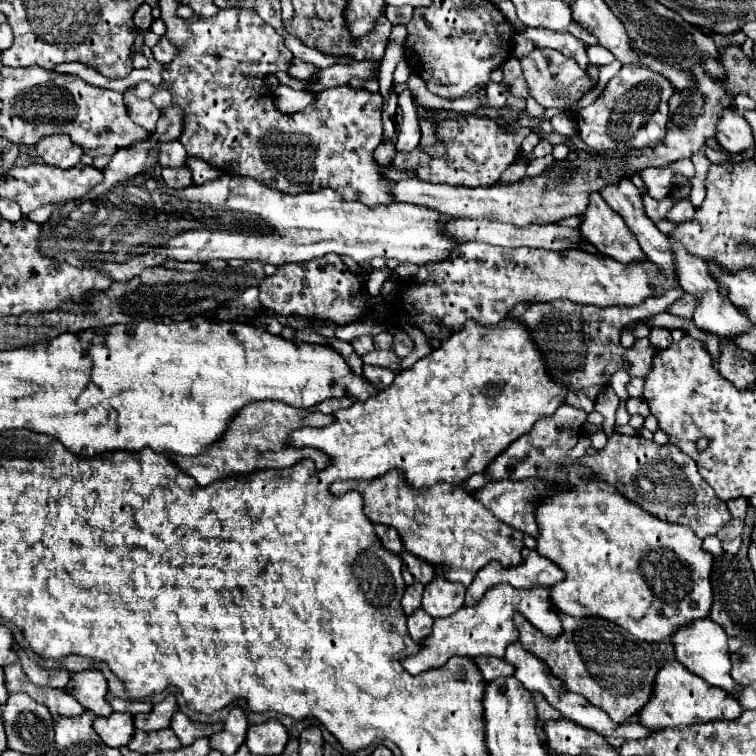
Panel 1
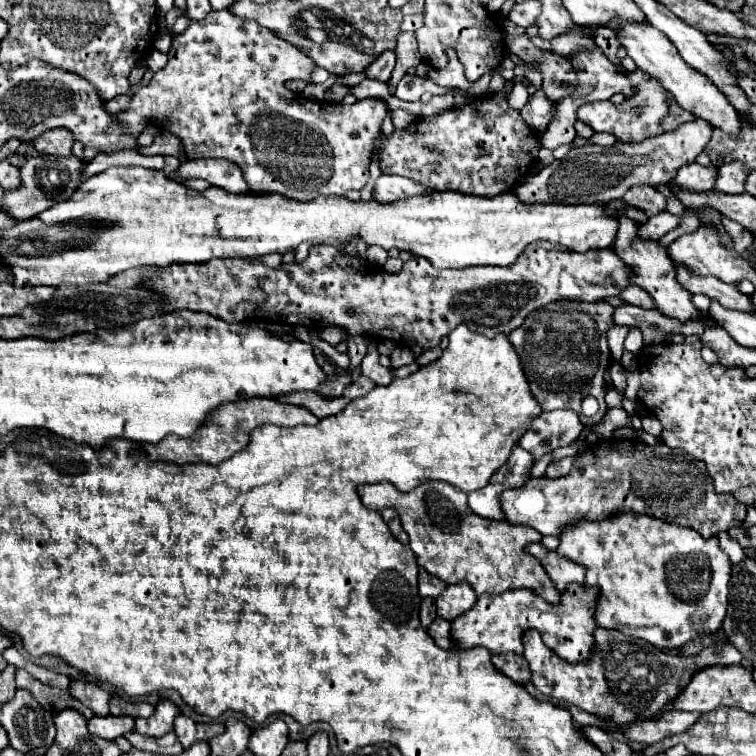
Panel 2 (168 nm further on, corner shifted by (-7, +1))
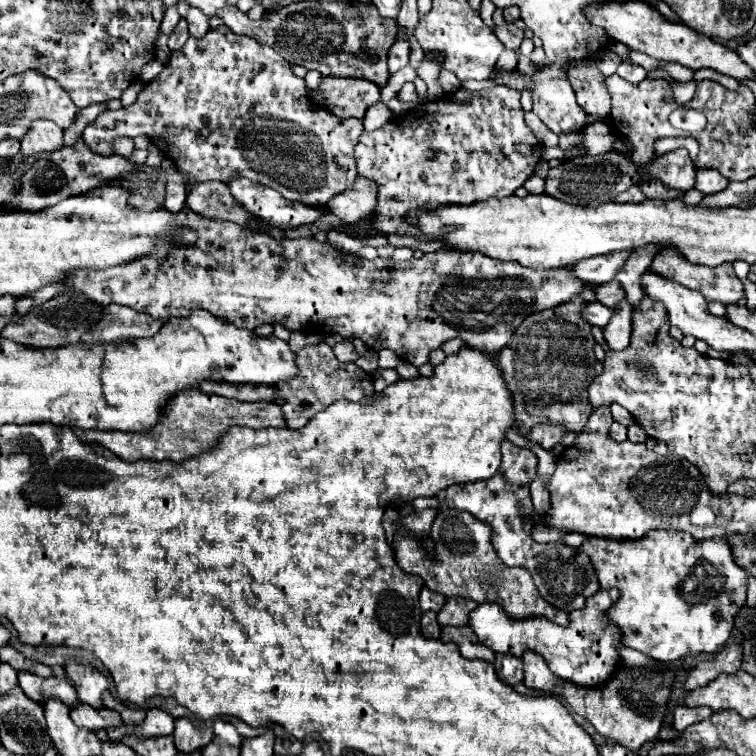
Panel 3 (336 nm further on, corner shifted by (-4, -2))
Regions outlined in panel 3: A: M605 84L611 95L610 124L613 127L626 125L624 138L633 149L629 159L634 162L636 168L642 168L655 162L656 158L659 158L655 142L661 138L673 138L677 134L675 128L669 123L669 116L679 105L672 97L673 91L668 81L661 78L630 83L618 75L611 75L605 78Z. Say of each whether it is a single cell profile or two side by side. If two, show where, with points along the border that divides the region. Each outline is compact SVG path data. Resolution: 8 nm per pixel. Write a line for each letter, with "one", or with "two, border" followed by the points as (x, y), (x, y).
A: one

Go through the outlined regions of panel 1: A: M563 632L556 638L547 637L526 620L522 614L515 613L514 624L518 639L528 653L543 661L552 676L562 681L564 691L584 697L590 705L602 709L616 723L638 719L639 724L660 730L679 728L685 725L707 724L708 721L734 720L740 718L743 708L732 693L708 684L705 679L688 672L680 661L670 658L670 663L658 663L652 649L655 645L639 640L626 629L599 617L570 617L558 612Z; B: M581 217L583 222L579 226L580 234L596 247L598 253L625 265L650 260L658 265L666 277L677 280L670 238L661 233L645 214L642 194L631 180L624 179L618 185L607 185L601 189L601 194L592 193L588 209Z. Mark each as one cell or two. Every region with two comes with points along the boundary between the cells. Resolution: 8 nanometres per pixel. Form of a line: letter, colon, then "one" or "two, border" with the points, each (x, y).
A: two, border (662, 663), (656, 673), (651, 696), (639, 710), (637, 718)
B: two, border (601, 194), (603, 200), (621, 218), (633, 234), (647, 259)

